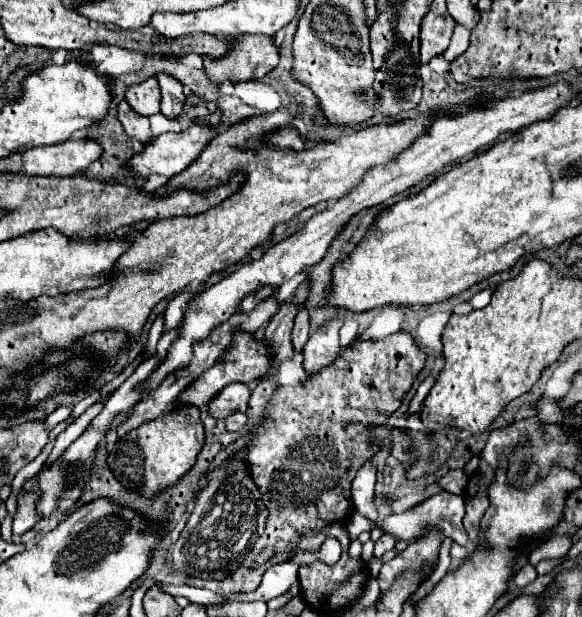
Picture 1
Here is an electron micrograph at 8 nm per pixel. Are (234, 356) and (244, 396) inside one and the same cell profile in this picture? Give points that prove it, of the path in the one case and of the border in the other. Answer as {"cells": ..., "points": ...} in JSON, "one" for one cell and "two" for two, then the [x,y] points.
{"cells":"two","points":[[217,421],[208,414],[207,406],[209,399],[212,399],[228,384],[244,383],[246,385]]}

